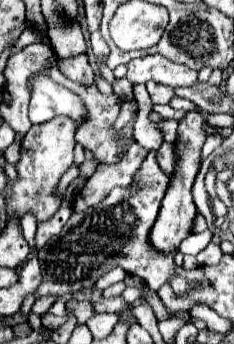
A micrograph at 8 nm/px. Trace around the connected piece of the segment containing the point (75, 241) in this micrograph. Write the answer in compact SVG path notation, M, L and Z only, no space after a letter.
M158 151L148 153L132 179L134 187L114 187L100 205L86 209L84 213L72 213L62 231L44 245L40 251L42 283L36 295L66 295L92 287L114 267L122 267L128 275L140 277L152 291L158 291L164 283L170 283L174 293L184 293L188 289L186 277L174 273L176 251L162 253L150 243L150 231L156 223L160 201L170 179L158 165L156 155Z

